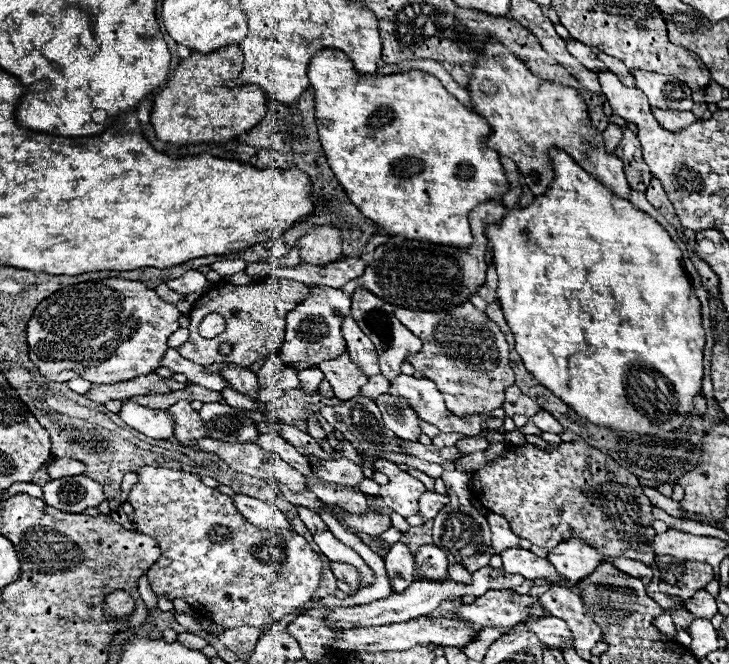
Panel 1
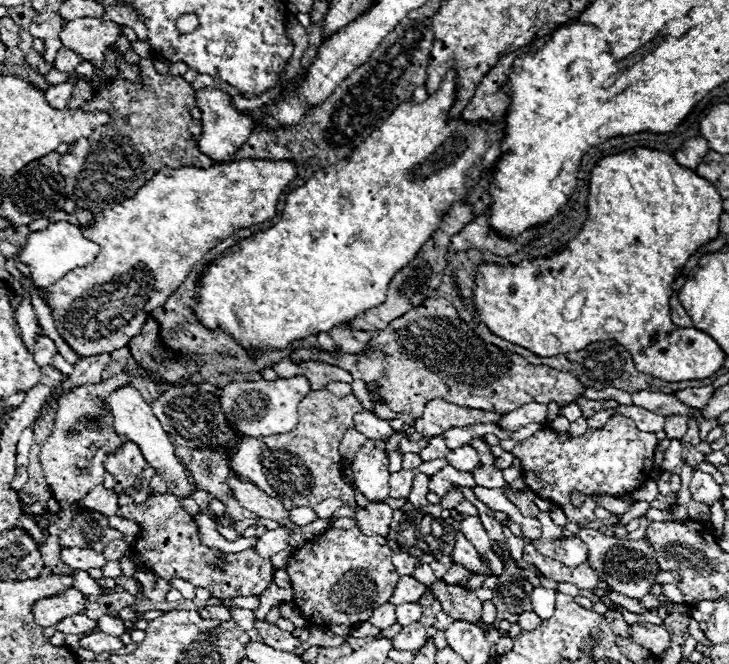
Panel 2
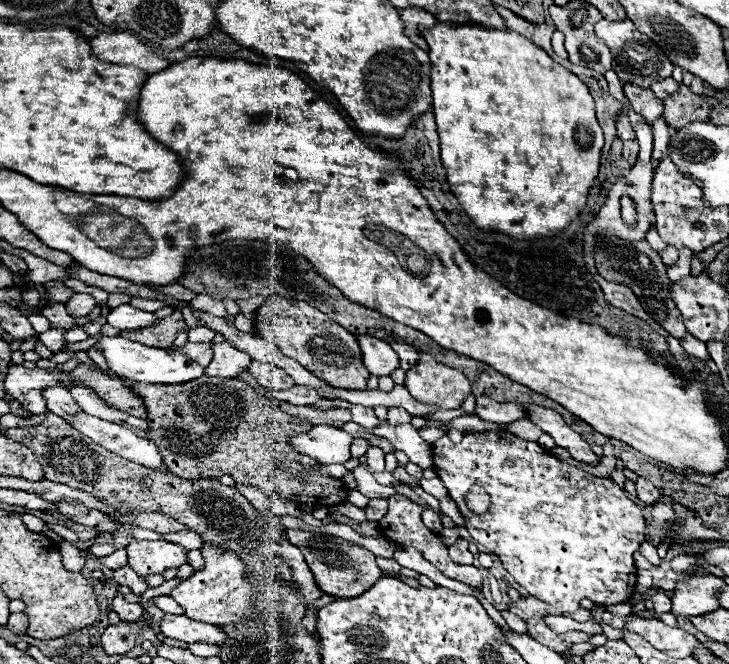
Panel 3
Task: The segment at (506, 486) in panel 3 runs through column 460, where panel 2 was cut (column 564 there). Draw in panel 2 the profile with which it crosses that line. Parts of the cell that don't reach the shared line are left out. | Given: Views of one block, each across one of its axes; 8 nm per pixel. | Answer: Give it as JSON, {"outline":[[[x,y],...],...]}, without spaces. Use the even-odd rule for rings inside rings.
{"outline":[[[614,414],[604,428],[588,428],[582,436],[570,436],[566,442],[562,442],[554,430],[542,428],[534,436],[516,442],[510,452],[522,460],[524,482],[536,496],[558,504],[564,510],[568,522],[586,526],[596,520],[594,510],[598,504],[592,498],[594,494],[620,498],[620,494],[634,492],[650,480],[654,470],[656,444],[658,438],[654,432],[642,432],[630,418]],[[570,490],[578,490],[586,496],[582,508],[576,510],[570,506]]]}

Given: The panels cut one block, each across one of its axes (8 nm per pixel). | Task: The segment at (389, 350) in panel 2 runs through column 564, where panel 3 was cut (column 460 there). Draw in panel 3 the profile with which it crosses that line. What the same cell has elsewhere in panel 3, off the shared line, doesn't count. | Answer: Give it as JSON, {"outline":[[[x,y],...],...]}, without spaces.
{"outline":[[[420,352],[418,364],[406,372],[404,386],[418,402],[436,404],[440,410],[462,406],[470,394],[470,384],[460,370],[448,368],[424,352]]]}

